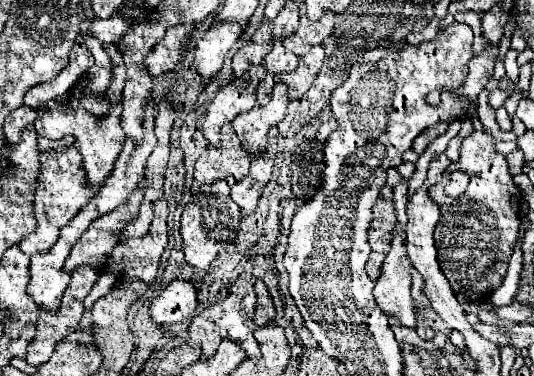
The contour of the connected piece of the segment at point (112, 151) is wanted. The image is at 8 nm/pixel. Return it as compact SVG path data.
M104 44L106 52L112 58L112 88L108 88L108 96L112 96L112 100L116 100L116 104L112 104L112 112L108 112L108 116L104 116L104 120L96 120L96 116L92 116L90 112L84 112L84 108L80 108L80 86L74 84L70 88L70 92L66 92L64 96L60 96L58 100L50 100L46 102L42 108L36 110L36 122L34 128L40 136L48 138L48 140L60 140L66 134L74 134L76 142L74 146L80 150L82 160L84 160L84 170L86 170L86 180L88 184L98 190L100 184L106 180L106 176L112 172L114 162L120 154L120 148L124 146L126 134L120 126L120 112L122 112L122 86L126 80L126 68L122 62L122 56L118 54L118 50L110 44Z

